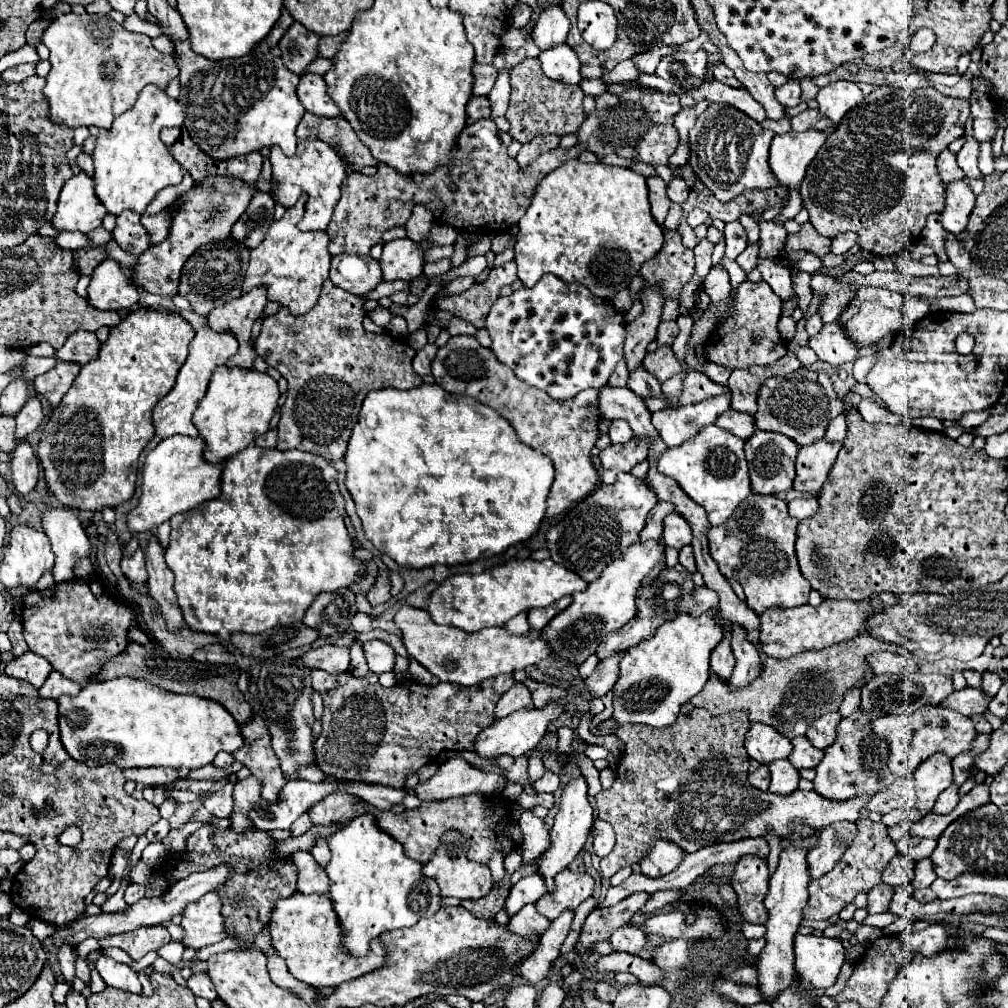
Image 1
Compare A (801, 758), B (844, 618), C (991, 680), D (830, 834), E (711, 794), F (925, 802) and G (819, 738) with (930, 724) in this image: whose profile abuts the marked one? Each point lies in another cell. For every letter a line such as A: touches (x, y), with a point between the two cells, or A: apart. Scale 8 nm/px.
A: touches (820, 761)
B: apart
C: apart
D: apart
E: touches (839, 800)
F: touches (930, 757)
G: touches (836, 735)

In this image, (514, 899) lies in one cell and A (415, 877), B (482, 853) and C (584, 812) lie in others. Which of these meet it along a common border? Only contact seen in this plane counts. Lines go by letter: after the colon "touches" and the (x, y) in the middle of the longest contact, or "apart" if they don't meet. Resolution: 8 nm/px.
A: apart
B: apart
C: touches (543, 880)

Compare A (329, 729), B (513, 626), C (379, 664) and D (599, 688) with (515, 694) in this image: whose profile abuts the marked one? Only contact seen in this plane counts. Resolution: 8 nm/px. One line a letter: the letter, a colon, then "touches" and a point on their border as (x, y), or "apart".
A: touches (499, 698)
B: apart
C: apart
D: apart

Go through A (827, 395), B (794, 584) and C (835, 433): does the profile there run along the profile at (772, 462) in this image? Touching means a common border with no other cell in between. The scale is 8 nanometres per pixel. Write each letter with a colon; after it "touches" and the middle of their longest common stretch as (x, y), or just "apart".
A: touches (780, 434)
B: touches (765, 494)
C: apart

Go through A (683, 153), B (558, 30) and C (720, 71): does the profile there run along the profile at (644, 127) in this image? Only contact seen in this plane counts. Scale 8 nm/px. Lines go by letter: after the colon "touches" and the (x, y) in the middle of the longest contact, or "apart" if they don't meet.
A: touches (673, 152)
B: apart
C: apart

